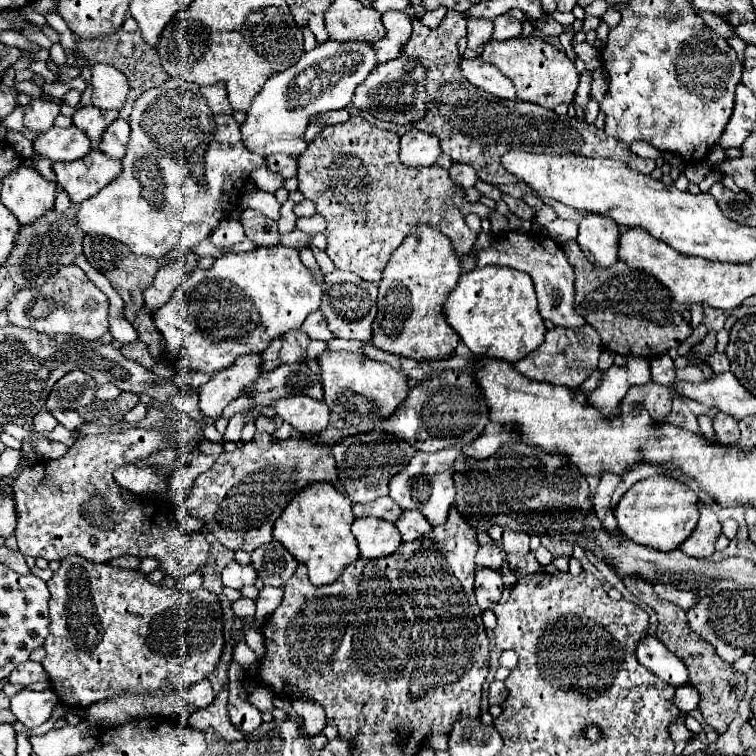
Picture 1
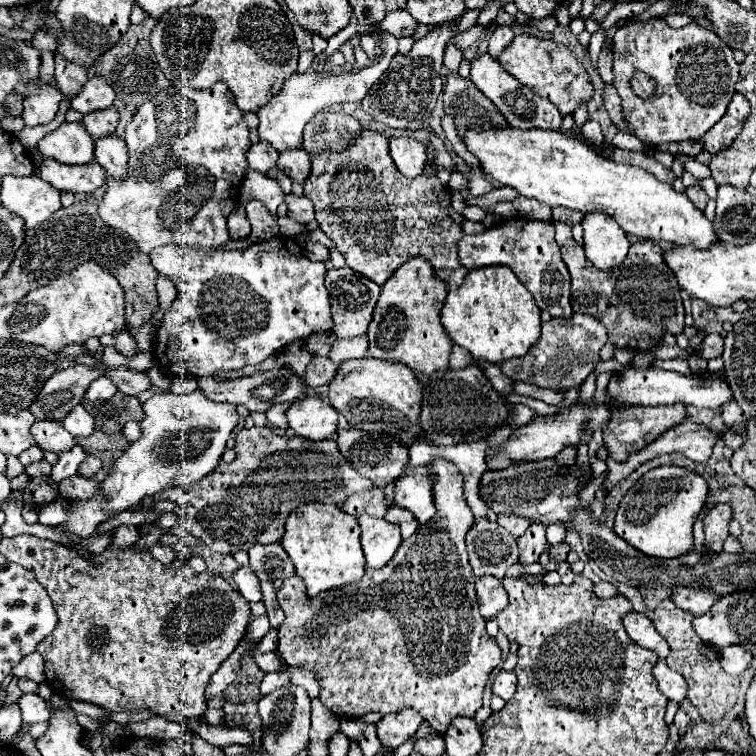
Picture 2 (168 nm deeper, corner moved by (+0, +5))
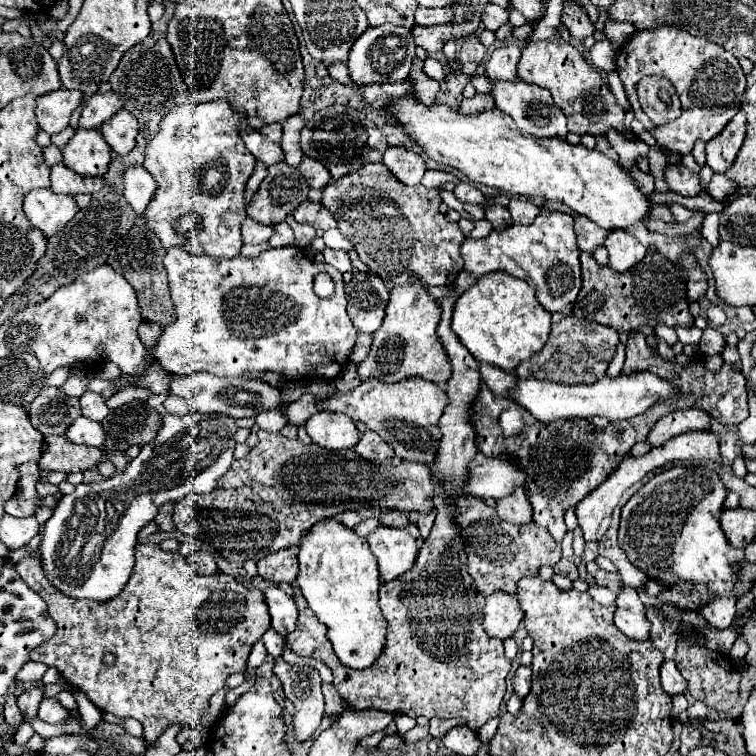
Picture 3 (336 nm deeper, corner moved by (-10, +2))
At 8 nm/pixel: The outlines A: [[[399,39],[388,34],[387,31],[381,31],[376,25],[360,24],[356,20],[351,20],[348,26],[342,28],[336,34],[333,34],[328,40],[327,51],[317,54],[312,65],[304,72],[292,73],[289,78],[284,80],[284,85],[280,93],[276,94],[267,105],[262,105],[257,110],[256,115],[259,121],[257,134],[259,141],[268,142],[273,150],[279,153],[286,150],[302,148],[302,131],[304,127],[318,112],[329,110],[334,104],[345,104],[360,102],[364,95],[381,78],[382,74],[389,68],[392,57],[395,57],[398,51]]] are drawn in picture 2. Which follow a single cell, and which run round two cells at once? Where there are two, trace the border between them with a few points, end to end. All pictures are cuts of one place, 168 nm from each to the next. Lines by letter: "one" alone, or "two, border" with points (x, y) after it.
A: one

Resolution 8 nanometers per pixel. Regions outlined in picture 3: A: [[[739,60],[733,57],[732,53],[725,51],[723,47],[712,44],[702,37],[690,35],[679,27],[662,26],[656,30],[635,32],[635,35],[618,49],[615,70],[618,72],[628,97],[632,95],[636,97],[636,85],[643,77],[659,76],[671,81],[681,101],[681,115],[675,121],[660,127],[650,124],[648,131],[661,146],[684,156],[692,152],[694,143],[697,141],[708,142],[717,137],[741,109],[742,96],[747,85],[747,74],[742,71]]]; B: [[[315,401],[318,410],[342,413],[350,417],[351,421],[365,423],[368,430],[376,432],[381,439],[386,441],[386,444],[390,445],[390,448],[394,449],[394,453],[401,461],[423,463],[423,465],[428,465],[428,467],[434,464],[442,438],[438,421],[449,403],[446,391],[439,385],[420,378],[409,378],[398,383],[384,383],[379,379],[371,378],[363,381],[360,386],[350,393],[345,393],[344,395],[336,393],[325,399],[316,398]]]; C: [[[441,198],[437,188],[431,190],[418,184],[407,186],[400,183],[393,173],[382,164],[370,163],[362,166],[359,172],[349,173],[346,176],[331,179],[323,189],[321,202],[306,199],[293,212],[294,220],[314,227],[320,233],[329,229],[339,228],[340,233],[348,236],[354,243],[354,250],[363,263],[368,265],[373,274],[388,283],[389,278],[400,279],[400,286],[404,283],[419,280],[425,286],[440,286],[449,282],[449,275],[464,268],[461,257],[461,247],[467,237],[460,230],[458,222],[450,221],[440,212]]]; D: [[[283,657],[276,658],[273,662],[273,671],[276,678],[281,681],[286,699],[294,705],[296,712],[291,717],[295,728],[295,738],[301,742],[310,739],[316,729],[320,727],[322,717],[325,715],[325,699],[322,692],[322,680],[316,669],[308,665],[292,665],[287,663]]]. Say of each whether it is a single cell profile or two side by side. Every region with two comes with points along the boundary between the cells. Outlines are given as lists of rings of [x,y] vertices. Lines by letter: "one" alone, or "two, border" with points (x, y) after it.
A: one
B: one
C: two, border (321, 202), (336, 221), (338, 227)
D: one

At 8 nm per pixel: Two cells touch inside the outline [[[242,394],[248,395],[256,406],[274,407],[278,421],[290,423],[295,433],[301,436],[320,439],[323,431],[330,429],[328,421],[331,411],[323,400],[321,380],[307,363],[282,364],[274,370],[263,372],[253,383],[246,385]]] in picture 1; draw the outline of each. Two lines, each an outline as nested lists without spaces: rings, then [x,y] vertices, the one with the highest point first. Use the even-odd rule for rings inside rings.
[[[303,362],[282,364],[263,372],[253,383],[246,385],[242,394],[261,407],[270,407],[274,402],[294,395],[323,400],[321,380]]]
[[[294,395],[274,402],[278,421],[290,423],[295,433],[320,439],[323,431],[330,429],[330,413],[324,400],[318,401],[304,395]]]

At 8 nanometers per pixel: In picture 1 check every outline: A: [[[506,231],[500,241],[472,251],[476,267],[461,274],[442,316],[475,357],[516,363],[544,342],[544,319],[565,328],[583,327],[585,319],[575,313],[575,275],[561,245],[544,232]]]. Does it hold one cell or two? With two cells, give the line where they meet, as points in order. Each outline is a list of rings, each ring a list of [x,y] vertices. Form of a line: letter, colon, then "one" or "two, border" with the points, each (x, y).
A: two, border (476, 266), (509, 266), (523, 271), (531, 279), (537, 311), (543, 320)

